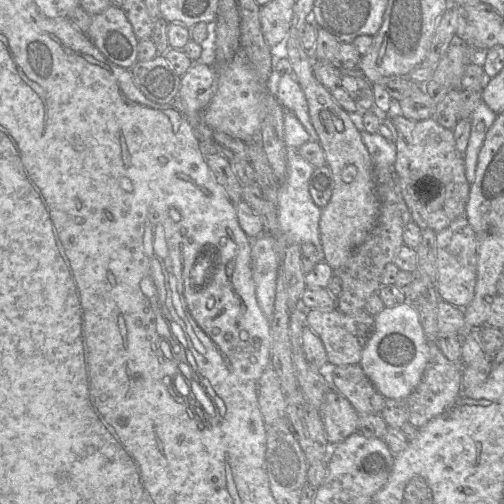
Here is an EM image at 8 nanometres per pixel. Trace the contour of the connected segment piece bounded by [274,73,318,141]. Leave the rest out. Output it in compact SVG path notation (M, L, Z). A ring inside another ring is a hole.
M281 76L274 95L285 111L292 112L302 123L311 140L317 141L317 133L311 123L307 99L293 76Z

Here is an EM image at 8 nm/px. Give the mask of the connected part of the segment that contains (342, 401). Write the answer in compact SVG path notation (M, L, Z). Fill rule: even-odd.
M330 384L320 408L327 440L331 446L339 444L358 432L358 413L352 404Z

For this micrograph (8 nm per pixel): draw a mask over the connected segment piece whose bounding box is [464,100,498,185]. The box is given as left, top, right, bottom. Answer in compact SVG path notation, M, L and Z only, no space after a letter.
M482 100L475 108L470 119L470 138L464 154L465 175L470 185L472 185L476 177L478 156L486 138L486 134L492 127L497 115L498 114L493 112Z

